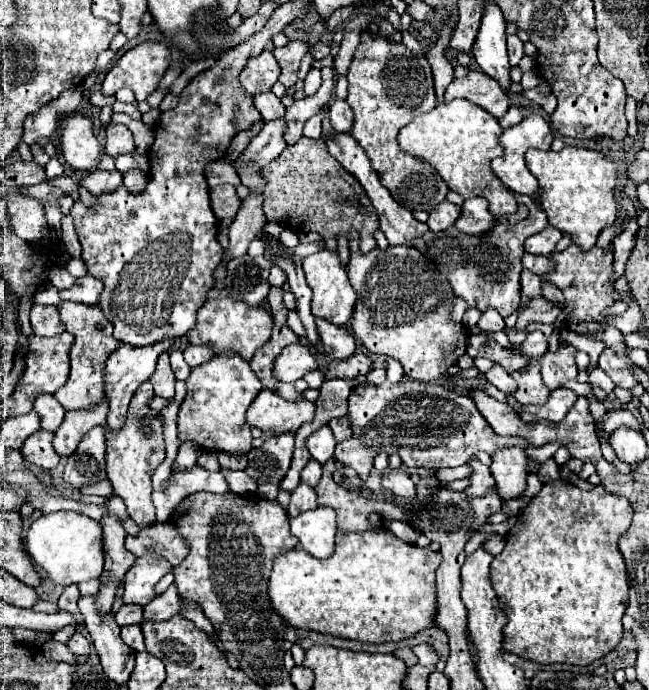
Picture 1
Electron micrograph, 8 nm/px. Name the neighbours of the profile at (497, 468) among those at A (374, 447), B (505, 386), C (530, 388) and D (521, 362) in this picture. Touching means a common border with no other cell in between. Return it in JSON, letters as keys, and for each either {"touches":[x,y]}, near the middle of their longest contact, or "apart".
{"A":{"touches":[507,446]},"B":"apart","C":"apart","D":"apart"}

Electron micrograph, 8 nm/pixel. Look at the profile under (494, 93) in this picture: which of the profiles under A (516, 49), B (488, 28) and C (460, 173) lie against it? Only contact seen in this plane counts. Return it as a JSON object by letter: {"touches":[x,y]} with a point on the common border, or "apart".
{"A":"apart","B":{"touches":[493,78]},"C":{"touches":[474,103]}}

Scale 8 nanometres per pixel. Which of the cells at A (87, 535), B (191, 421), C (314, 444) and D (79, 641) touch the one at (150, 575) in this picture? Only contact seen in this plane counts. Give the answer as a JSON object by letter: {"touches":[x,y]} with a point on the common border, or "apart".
{"A":"apart","B":"apart","C":"apart","D":"apart"}

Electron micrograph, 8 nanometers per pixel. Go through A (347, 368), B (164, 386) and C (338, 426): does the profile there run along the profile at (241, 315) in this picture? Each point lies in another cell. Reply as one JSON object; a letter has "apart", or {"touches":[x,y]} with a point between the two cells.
{"A":"apart","B":"apart","C":"apart"}

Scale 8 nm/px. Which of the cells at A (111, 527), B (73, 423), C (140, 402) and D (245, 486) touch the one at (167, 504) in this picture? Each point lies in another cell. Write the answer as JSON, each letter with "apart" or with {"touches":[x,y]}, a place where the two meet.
{"A":"apart","B":"apart","C":{"touches":[154,506]},"D":{"touches":[225,480]}}

